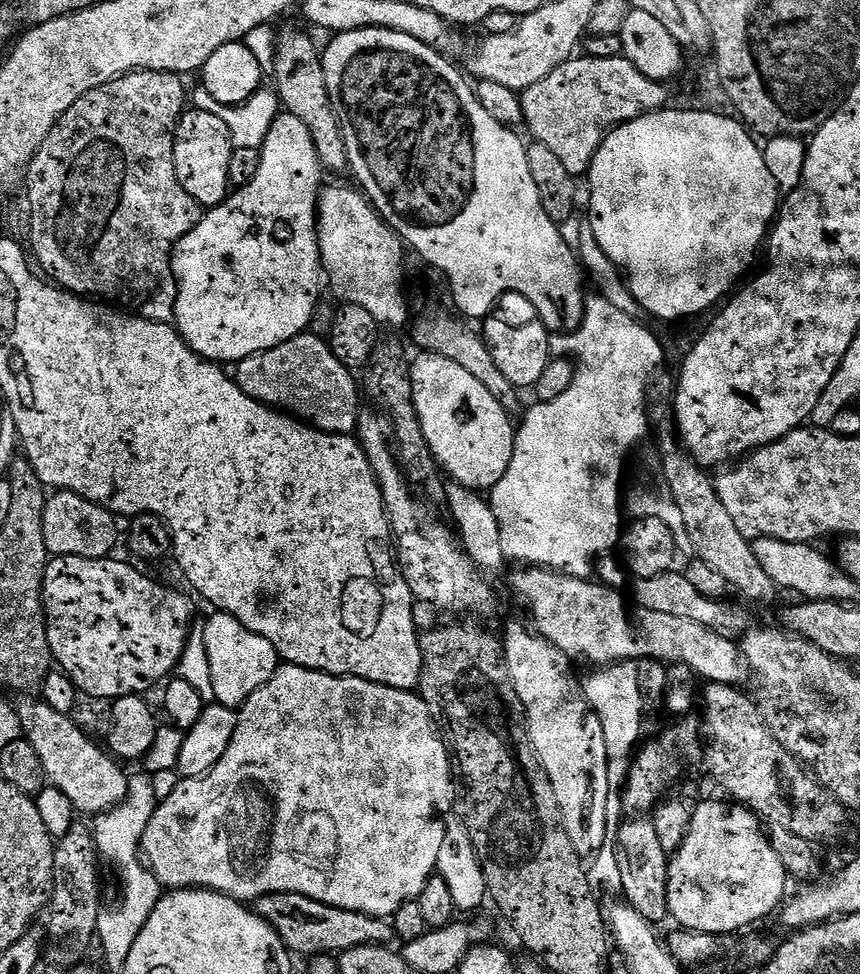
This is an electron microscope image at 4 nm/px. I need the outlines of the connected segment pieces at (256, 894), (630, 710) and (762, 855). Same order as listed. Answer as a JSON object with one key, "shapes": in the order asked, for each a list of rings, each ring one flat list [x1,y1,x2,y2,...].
{"shapes":[[[281,663,270,682,254,690,254,694,250,694,248,701,238,709,230,750,222,754,218,766,204,776,184,778,179,782,181,784,174,785,172,793,165,800,163,797,157,803,140,844,144,864,151,869,164,890,208,888,241,902,255,902,279,892,302,894,326,906,338,906,342,910,385,918,393,916,403,904,420,897,422,886,426,886,428,879,436,872,438,850,442,850,442,838,446,838,446,826,453,815,452,799,458,796,450,749,438,727,437,717,419,694,394,690,357,676,332,676,329,672,315,672,286,663]],[[622,660,601,667,587,681,583,681,584,698,589,709,600,719,600,732,604,735,603,755,608,758,608,793,606,802,606,834,615,838,622,823,623,801,619,791,628,777,630,761,637,751,640,740,640,719,646,716,642,706,642,694,638,694,638,670,630,660]],[[720,800,697,803,684,845,671,853,668,861,669,917,676,919,681,929,721,938,766,919,772,911,773,915,783,905,790,883,788,871,782,866,761,817,742,804,727,803]]]}

